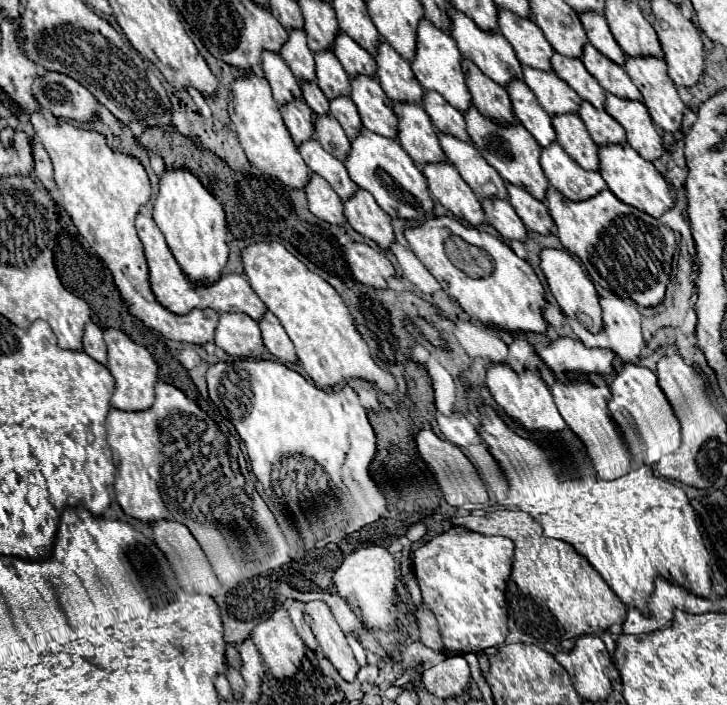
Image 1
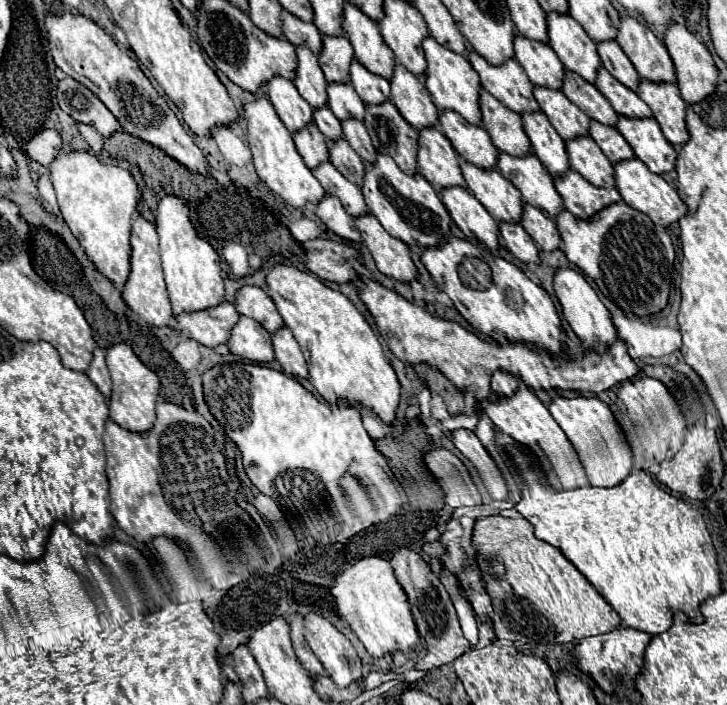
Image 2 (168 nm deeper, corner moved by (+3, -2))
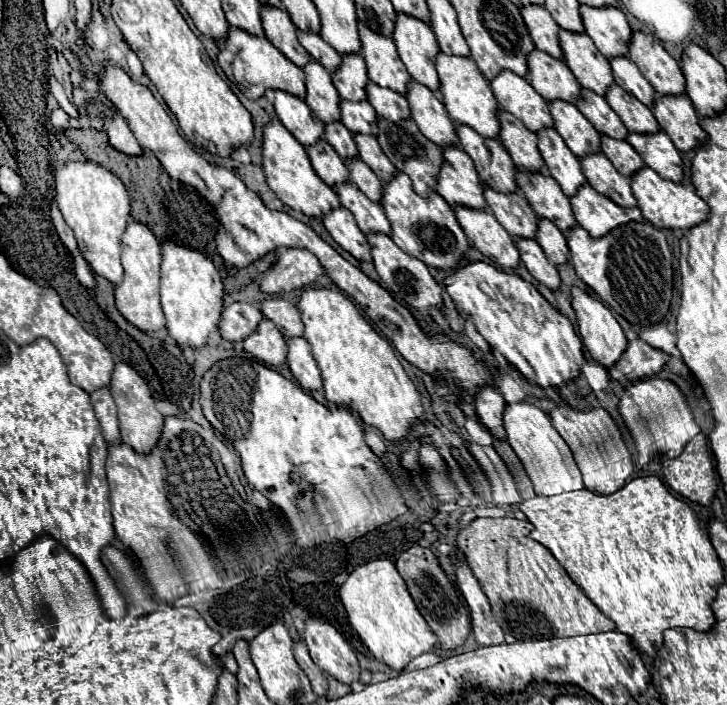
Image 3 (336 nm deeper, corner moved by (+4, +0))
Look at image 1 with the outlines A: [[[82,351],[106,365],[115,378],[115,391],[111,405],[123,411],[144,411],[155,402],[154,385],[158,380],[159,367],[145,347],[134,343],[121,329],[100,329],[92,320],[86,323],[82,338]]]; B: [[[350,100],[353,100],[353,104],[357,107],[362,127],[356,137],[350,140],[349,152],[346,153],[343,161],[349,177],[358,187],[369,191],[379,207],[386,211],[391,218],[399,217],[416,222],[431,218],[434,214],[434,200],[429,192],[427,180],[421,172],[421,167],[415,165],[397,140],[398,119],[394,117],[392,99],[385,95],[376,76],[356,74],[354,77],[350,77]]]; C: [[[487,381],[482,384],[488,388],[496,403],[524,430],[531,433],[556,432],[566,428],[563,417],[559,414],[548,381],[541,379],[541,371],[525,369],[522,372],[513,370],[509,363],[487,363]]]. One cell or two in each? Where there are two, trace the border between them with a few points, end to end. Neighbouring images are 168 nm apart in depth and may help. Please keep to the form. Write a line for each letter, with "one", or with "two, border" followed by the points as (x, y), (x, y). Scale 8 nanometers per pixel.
A: two, border (102, 330), (107, 352), (106, 364)
B: two, border (362, 126), (379, 134), (396, 140)
C: one

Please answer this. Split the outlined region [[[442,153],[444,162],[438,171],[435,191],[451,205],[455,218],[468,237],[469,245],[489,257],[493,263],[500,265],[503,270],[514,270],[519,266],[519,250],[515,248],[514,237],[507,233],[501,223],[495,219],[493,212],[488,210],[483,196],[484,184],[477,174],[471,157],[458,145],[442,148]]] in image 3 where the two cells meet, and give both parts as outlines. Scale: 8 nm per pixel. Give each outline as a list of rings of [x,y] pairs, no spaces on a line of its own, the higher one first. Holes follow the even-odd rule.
[[[458,145],[442,148],[443,160],[438,171],[435,191],[451,205],[464,205],[472,209],[485,209],[481,178],[471,157]]]
[[[457,205],[452,209],[468,237],[469,245],[500,265],[503,270],[514,270],[519,266],[519,250],[515,248],[514,237],[495,219],[493,212],[488,208],[472,209],[464,205]]]

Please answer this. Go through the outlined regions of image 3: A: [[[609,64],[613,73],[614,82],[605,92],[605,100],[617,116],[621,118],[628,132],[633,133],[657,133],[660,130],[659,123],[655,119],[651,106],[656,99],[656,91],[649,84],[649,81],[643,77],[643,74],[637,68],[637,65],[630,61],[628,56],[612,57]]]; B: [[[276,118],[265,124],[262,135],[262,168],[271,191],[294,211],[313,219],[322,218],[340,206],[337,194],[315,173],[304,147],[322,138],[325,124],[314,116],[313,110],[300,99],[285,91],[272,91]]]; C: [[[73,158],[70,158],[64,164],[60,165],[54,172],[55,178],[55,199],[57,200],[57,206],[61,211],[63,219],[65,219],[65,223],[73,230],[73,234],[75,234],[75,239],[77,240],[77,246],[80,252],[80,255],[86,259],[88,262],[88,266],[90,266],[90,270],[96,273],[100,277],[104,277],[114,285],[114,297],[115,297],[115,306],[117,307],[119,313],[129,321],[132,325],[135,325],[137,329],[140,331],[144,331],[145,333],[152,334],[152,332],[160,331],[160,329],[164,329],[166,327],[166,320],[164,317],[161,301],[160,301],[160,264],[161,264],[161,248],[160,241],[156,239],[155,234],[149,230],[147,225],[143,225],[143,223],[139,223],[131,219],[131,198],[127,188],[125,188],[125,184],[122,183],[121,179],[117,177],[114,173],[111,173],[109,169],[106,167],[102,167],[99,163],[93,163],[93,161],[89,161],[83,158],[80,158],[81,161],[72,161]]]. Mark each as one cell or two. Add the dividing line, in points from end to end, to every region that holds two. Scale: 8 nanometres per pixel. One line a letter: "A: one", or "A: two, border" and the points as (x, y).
A: two, border (614, 82), (626, 92), (636, 96), (650, 108)
B: two, border (276, 118), (290, 132), (304, 146)
C: two, border (130, 218), (121, 236), (119, 258), (123, 276), (114, 286)

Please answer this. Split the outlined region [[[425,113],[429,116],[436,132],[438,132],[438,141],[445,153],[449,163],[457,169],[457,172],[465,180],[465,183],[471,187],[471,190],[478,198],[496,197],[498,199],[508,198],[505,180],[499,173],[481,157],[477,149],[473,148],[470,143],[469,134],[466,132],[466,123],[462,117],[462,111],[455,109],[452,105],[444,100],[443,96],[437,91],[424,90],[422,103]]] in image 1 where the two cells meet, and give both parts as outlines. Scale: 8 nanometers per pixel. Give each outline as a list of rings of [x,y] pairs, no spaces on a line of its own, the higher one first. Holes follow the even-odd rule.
[[[424,90],[421,105],[429,116],[431,123],[433,123],[434,128],[436,128],[436,132],[453,135],[453,137],[470,142],[462,111],[452,107],[440,93]]]
[[[438,132],[438,141],[449,163],[478,198],[508,198],[505,180],[481,157],[470,142]]]

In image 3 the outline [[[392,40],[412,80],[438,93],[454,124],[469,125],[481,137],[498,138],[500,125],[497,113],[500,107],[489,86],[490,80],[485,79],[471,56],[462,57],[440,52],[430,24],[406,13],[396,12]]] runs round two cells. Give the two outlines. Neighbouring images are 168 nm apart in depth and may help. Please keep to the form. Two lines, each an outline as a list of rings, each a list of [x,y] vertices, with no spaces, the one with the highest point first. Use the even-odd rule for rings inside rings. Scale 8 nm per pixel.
[[[396,12],[392,40],[412,80],[438,93],[440,82],[435,59],[440,49],[430,24]]]
[[[440,52],[436,55],[435,67],[440,82],[438,95],[452,122],[469,125],[481,137],[498,138],[500,125],[497,113],[500,111],[500,107],[489,86],[490,80],[485,79],[473,58]]]

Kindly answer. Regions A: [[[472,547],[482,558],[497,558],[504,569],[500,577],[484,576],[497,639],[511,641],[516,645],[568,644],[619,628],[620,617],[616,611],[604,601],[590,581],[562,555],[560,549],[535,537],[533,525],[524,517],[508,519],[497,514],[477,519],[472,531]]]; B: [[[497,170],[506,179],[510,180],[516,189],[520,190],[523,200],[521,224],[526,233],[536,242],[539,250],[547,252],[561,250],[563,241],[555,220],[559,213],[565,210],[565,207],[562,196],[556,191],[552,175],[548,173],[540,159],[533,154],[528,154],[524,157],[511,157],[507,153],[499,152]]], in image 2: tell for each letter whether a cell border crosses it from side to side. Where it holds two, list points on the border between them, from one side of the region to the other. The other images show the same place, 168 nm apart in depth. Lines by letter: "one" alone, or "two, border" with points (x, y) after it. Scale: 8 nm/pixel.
A: one
B: two, border (523, 204), (527, 203), (536, 206), (554, 220)

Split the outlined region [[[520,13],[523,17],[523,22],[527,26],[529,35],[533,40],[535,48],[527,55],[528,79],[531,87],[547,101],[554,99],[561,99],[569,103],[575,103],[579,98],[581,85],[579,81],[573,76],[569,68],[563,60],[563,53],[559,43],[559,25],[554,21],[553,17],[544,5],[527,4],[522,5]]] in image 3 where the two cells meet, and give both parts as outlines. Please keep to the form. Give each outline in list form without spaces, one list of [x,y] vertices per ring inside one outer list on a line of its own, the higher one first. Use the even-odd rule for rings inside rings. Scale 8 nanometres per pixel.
[[[527,4],[522,5],[520,13],[523,22],[527,26],[529,35],[536,49],[549,53],[555,59],[563,60],[563,53],[559,43],[559,25],[544,5]]]
[[[533,48],[527,55],[528,79],[531,87],[547,101],[561,99],[575,103],[581,85],[562,59]]]

